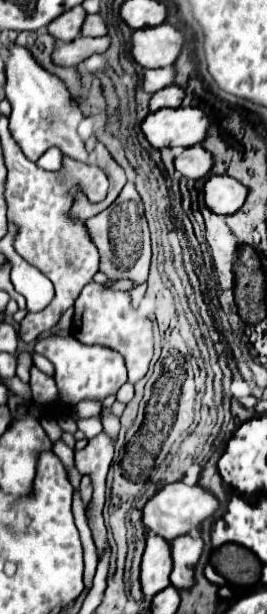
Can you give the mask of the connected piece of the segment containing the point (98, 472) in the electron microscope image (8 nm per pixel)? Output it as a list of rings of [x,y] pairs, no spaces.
[[[105,431],[95,435],[89,445],[83,451],[75,453],[75,467],[81,475],[91,475],[95,493],[93,493],[93,539],[99,549],[99,557],[105,551],[105,523],[103,523],[103,503],[105,503],[105,477],[113,459],[113,437],[109,437]]]

